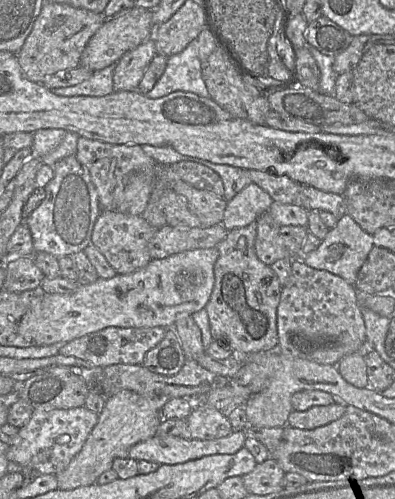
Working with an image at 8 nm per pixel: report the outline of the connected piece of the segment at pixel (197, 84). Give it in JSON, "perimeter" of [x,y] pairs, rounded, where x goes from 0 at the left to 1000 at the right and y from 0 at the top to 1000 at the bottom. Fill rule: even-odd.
{"perimeter":[[[494,76],[463,102],[425,114],[413,148],[367,192],[380,198],[400,198],[435,184],[466,182],[529,196],[529,184],[511,156],[501,100],[504,88]]]}

